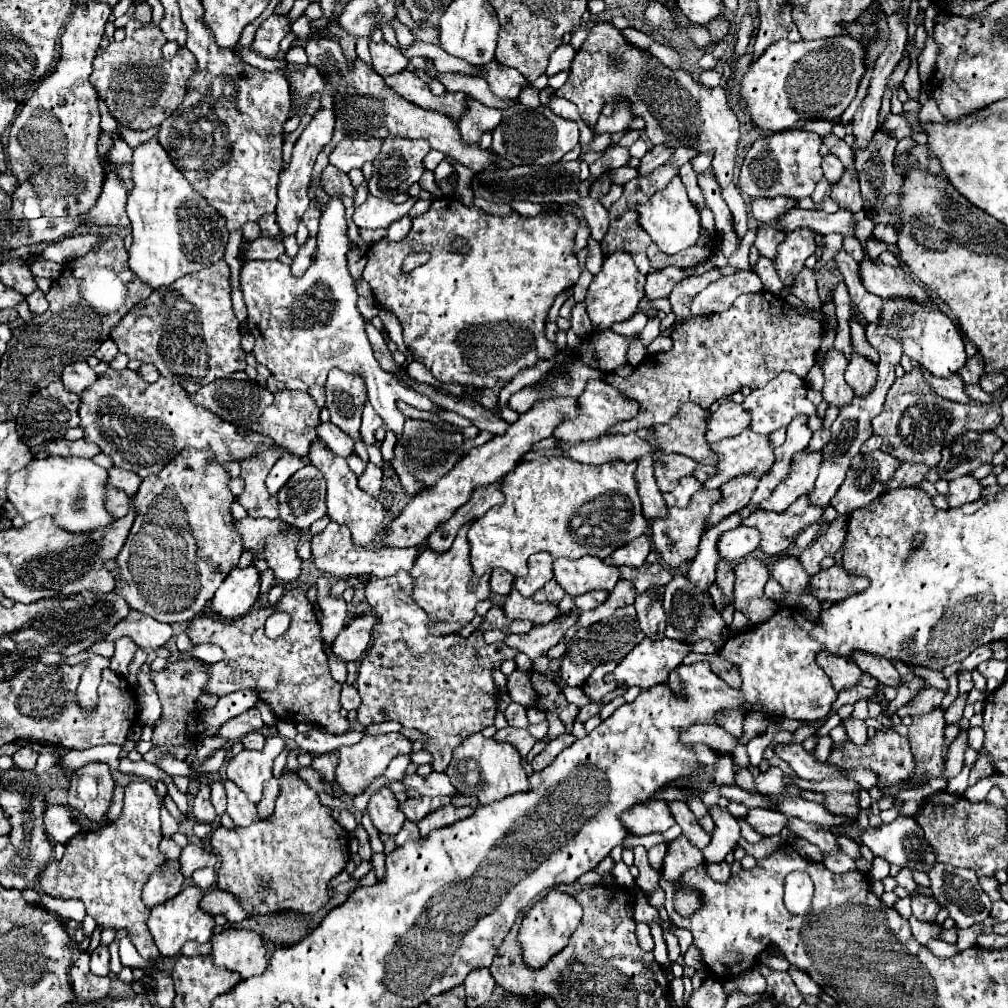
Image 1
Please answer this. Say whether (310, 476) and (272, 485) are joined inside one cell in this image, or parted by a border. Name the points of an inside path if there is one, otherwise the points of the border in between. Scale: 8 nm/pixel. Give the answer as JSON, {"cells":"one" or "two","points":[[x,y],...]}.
{"cells":"two","points":[[277,495],[279,490],[287,483],[287,480],[297,470],[304,468],[307,464]]}

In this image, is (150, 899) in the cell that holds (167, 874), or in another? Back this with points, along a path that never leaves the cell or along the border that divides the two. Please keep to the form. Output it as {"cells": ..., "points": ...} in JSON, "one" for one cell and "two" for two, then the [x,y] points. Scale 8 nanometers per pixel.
{"cells":"one","points":[[155,883]]}

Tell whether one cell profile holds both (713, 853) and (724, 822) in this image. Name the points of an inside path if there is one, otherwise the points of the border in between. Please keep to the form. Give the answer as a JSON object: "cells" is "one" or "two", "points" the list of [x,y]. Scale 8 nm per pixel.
{"cells":"one","points":[[724,838]]}

